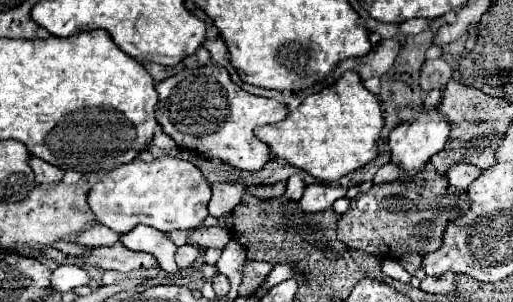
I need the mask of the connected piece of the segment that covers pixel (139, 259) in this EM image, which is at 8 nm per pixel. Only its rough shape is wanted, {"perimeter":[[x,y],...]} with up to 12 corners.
{"perimeter":[[121,242],[91,248],[89,266],[119,272],[159,268],[153,254]]}

